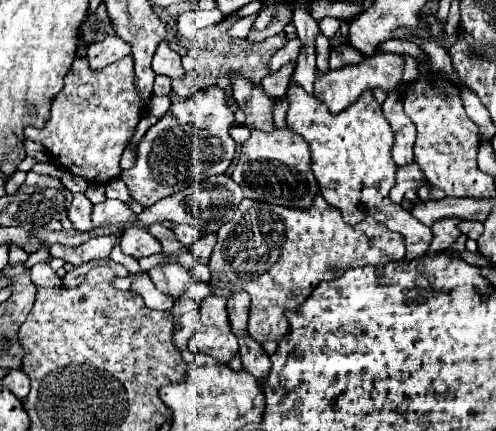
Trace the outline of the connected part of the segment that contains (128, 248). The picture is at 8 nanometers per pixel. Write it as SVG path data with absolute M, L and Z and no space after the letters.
M147 228L125 230L119 240L119 246L121 246L121 252L125 252L127 256L131 256L135 260L161 252L161 244L157 244L157 240L153 240L153 236L149 234Z

